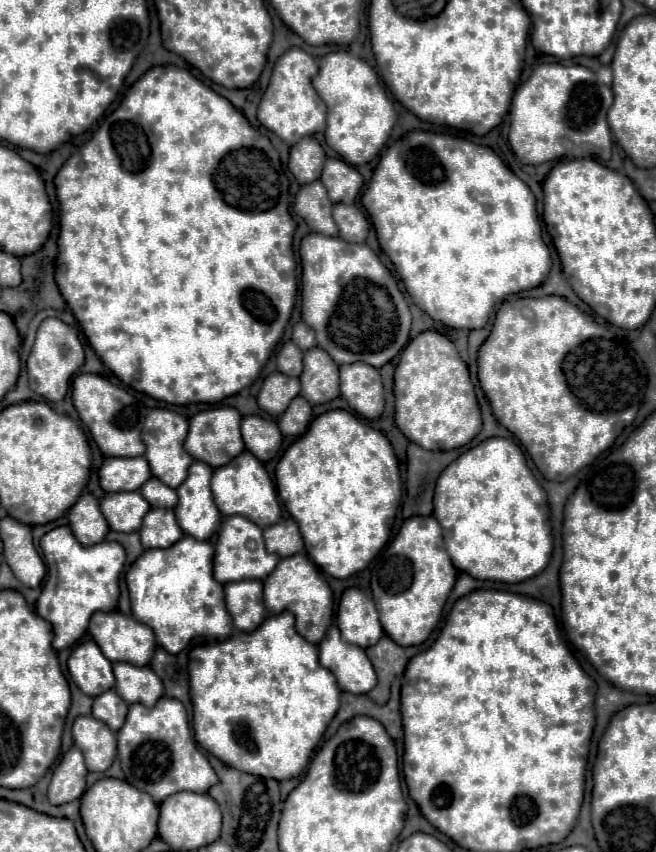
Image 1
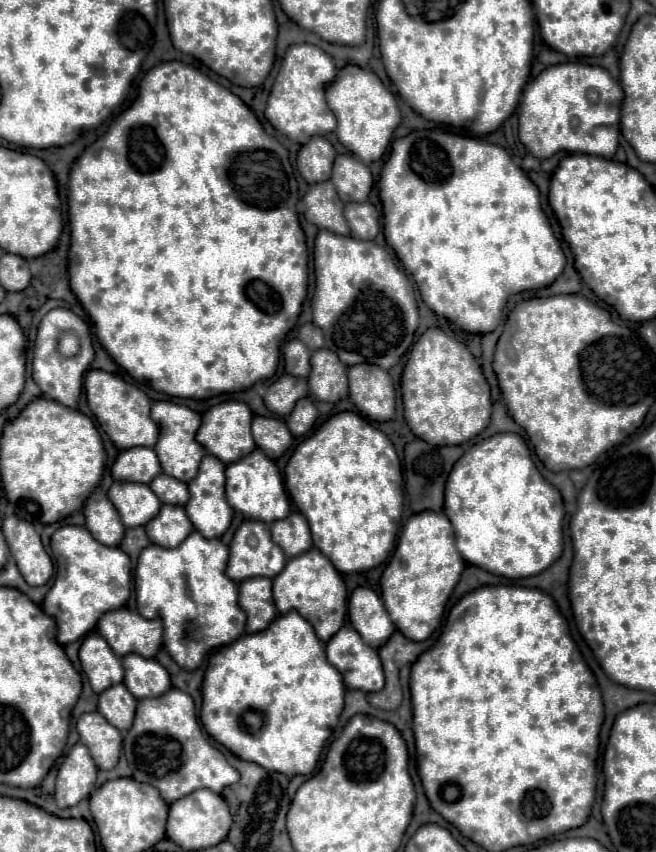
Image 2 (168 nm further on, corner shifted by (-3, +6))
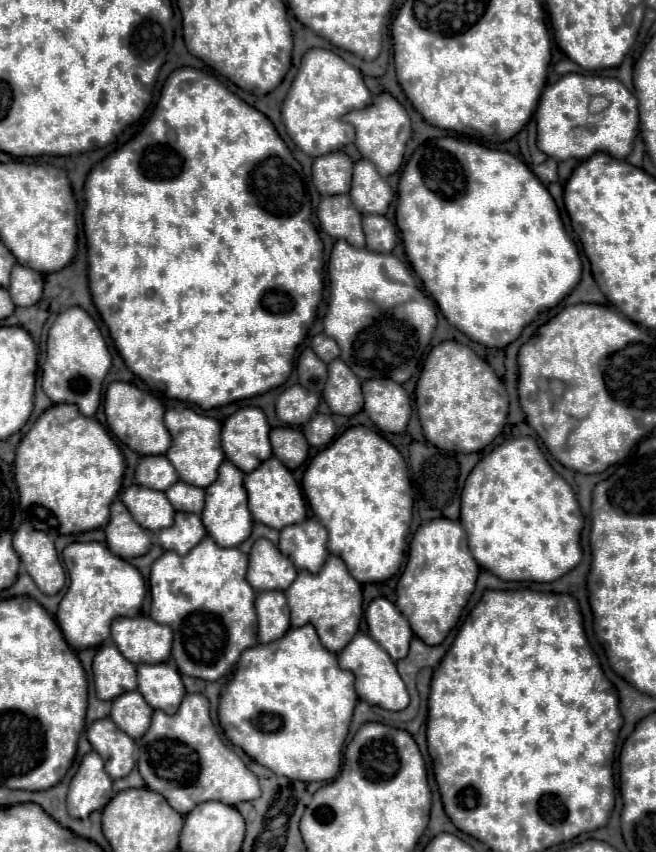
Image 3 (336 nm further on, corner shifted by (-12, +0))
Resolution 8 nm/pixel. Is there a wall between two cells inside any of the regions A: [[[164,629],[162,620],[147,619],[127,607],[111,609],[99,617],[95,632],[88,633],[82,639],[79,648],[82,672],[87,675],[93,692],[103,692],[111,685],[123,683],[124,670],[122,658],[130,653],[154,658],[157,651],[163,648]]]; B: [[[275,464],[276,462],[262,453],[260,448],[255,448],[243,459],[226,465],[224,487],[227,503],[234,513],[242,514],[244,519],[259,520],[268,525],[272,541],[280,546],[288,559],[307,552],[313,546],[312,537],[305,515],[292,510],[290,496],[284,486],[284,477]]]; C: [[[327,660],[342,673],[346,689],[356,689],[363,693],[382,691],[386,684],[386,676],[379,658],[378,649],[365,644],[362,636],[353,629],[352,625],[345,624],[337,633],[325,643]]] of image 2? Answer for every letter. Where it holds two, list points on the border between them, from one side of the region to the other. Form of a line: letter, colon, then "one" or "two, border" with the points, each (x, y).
A: two, border (95, 632), (108, 645), (121, 658)
B: two, border (291, 509), (288, 514), (280, 519), (276, 519), (269, 526)
C: one

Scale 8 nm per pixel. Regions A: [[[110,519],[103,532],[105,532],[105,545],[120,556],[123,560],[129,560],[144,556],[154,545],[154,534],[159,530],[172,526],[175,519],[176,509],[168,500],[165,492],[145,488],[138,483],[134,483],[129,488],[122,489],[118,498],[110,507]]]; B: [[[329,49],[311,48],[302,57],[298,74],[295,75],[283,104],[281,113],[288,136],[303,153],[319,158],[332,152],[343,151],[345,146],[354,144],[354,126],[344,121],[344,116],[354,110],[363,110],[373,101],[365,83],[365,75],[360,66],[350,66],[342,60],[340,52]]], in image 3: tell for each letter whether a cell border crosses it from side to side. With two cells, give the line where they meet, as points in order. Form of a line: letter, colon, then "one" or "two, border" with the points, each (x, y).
A: two, border (118, 498), (133, 518), (153, 534)
B: one

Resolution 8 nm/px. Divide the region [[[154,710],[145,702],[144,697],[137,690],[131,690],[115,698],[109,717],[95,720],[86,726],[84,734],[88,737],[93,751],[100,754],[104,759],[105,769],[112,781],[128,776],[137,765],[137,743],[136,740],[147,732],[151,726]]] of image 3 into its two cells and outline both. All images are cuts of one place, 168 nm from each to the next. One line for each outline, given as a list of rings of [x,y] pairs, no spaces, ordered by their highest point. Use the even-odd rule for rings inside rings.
[[[131,690],[115,698],[109,717],[128,737],[135,740],[147,732],[151,726],[154,710],[145,702],[137,690]]]
[[[110,718],[95,720],[86,726],[84,734],[88,737],[93,751],[104,759],[105,769],[112,781],[128,776],[137,765],[137,743]]]

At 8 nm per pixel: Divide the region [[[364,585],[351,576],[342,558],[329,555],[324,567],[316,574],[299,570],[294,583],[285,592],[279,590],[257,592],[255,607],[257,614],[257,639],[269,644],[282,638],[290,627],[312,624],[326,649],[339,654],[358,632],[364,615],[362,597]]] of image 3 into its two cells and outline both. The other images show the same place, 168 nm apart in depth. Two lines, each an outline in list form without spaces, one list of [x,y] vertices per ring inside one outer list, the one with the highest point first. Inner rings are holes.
[[[329,555],[324,567],[316,574],[308,570],[299,570],[294,583],[285,591],[287,607],[291,616],[291,627],[296,628],[312,624],[326,649],[339,654],[351,642],[358,632],[358,626],[364,615],[362,597],[364,585],[351,576],[342,558]]]
[[[279,590],[257,592],[255,607],[259,643],[269,644],[288,632],[291,627],[291,616],[285,592]]]

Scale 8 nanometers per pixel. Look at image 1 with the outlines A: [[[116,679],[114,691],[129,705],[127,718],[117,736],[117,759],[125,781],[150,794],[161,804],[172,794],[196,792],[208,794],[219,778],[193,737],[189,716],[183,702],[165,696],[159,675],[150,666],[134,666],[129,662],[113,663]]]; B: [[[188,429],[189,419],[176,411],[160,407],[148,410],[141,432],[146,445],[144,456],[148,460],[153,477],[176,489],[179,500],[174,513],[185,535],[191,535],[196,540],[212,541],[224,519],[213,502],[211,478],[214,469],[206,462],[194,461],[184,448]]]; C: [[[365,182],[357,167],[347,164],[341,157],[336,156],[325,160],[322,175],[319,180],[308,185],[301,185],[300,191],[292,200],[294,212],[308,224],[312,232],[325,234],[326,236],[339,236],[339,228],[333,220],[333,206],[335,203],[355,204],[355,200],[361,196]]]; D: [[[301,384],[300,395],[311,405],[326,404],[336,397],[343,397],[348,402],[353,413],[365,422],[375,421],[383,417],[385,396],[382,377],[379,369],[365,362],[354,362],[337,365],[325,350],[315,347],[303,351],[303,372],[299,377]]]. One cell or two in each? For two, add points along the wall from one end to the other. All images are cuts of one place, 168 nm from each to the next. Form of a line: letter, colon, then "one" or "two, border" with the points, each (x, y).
A: two, border (164, 694), (154, 705), (148, 706), (139, 702), (129, 705)
B: two, border (193, 460), (187, 469), (187, 475), (177, 486), (177, 489)
C: two, border (319, 180), (323, 183), (327, 196), (334, 203)
D: two, border (339, 365), (338, 380), (340, 395)

